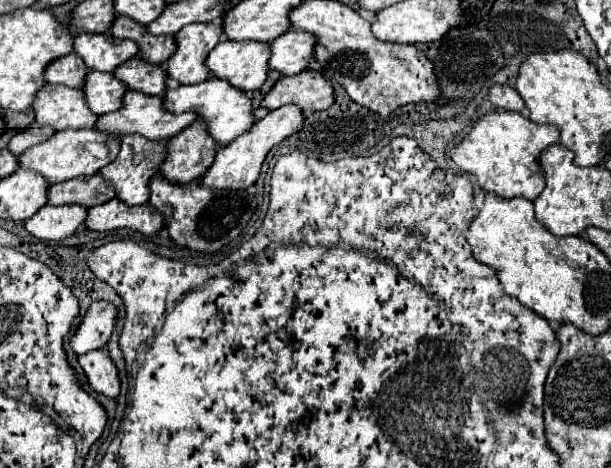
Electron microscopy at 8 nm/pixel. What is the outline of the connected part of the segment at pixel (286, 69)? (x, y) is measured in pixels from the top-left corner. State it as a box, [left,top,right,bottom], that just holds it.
[271,30,315,76]

